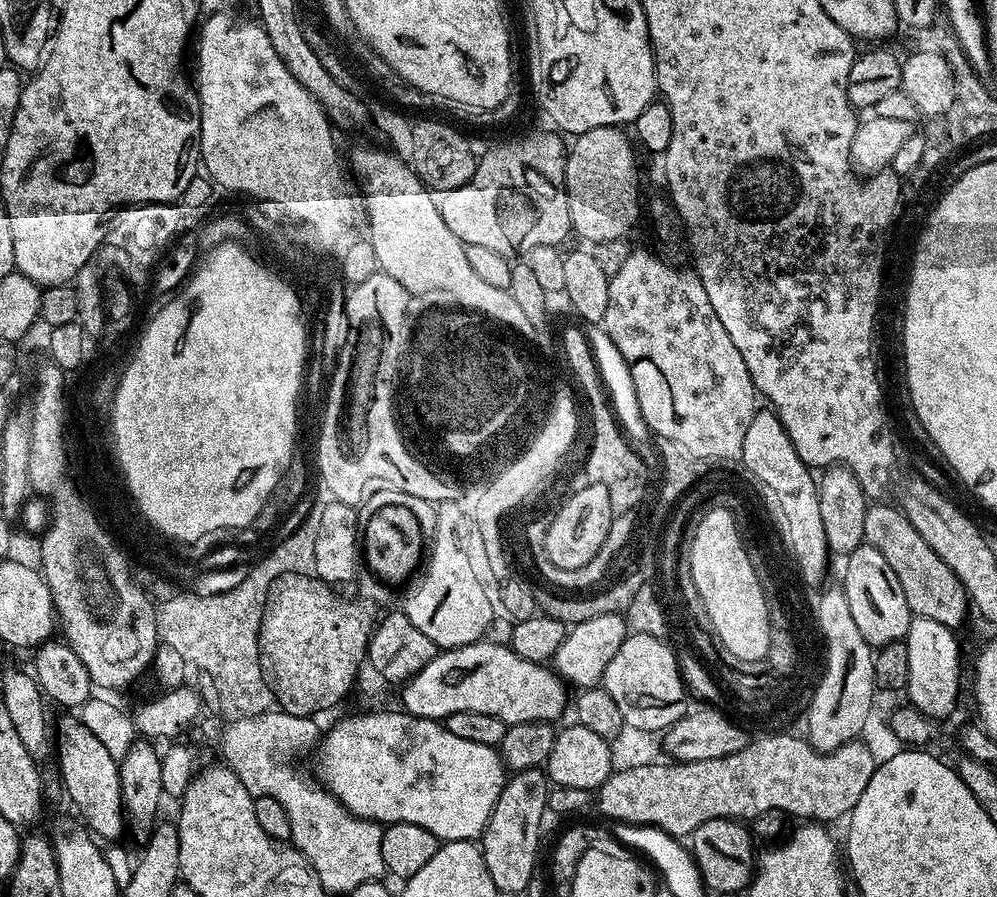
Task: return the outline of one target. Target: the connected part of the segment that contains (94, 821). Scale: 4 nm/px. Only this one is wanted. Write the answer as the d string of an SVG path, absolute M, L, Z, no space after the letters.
M64 714L57 724L55 721L54 756L60 759L58 776L62 781L63 791L80 811L79 819L86 825L89 833L95 834L101 841L116 840L120 835L125 835L126 817L124 804L120 800L118 762L75 715Z

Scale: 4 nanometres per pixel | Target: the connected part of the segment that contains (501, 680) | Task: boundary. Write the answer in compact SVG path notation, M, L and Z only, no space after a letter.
M487 642L437 651L436 657L426 662L426 666L422 666L422 670L418 670L418 674L408 679L402 688L404 691L403 707L412 716L443 721L444 717L450 714L477 712L478 714L490 714L507 725L538 722L539 720L556 722L556 719L563 714L564 707L567 704L569 707L570 692L568 696L567 690L569 691L565 681L551 667L518 658L518 654L514 654L514 650L509 645Z

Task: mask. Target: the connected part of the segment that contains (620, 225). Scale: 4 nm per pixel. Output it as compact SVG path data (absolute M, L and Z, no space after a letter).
M619 127L586 130L571 141L573 144L564 157L564 185L570 202L572 231L577 237L589 240L592 246L625 239L640 212L642 216L637 149L620 132L623 131Z

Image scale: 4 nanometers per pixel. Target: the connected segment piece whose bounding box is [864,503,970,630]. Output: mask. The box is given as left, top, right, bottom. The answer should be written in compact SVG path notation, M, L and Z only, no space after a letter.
M873 503L868 507L864 543L876 547L894 570L913 617L931 618L933 622L942 622L942 626L953 630L960 630L967 622L970 601L962 582L954 570L950 570L950 566L946 566L946 562L942 562L942 558L930 550L922 534L914 530L910 518L906 518L906 514L895 503Z

